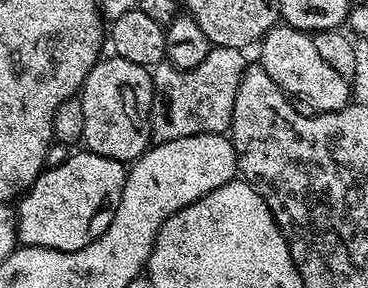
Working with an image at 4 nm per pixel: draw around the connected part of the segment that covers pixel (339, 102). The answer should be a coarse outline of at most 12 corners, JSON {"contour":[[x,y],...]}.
{"contour":[[278,23],[259,67],[290,97],[338,112],[351,84],[312,35]]}

